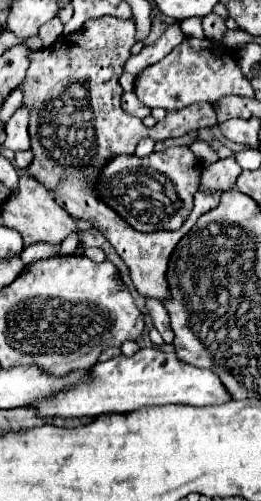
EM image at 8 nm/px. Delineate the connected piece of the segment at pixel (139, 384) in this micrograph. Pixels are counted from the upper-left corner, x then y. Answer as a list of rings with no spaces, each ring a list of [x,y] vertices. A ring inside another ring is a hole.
[[[141,349],[133,357],[115,357],[105,363],[97,363],[91,369],[91,377],[75,387],[69,387],[63,395],[49,401],[39,401],[33,405],[41,415],[61,415],[61,417],[101,417],[115,413],[131,413],[143,407],[155,405],[223,405],[233,401],[231,393],[225,389],[221,379],[209,369],[199,369],[185,365],[175,353],[165,353],[159,349]]]

